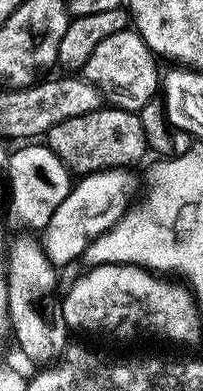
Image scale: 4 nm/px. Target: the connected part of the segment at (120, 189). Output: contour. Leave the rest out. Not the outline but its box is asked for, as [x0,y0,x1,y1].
[40,169,136,268]

